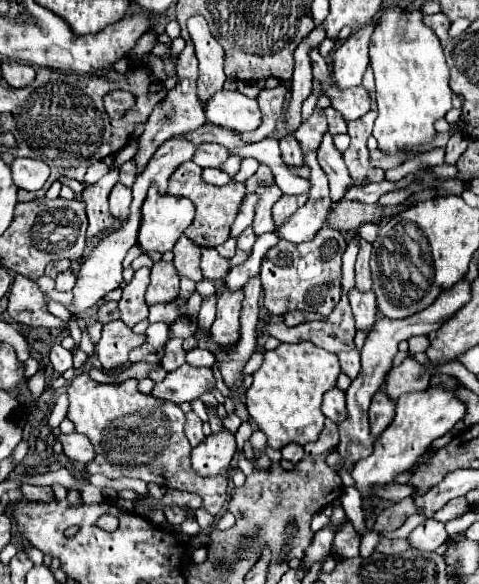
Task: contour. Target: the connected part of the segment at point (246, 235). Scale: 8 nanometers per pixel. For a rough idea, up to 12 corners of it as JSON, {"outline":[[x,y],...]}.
{"outline":[[248,227],[238,237],[238,249],[250,253],[256,235]]}

